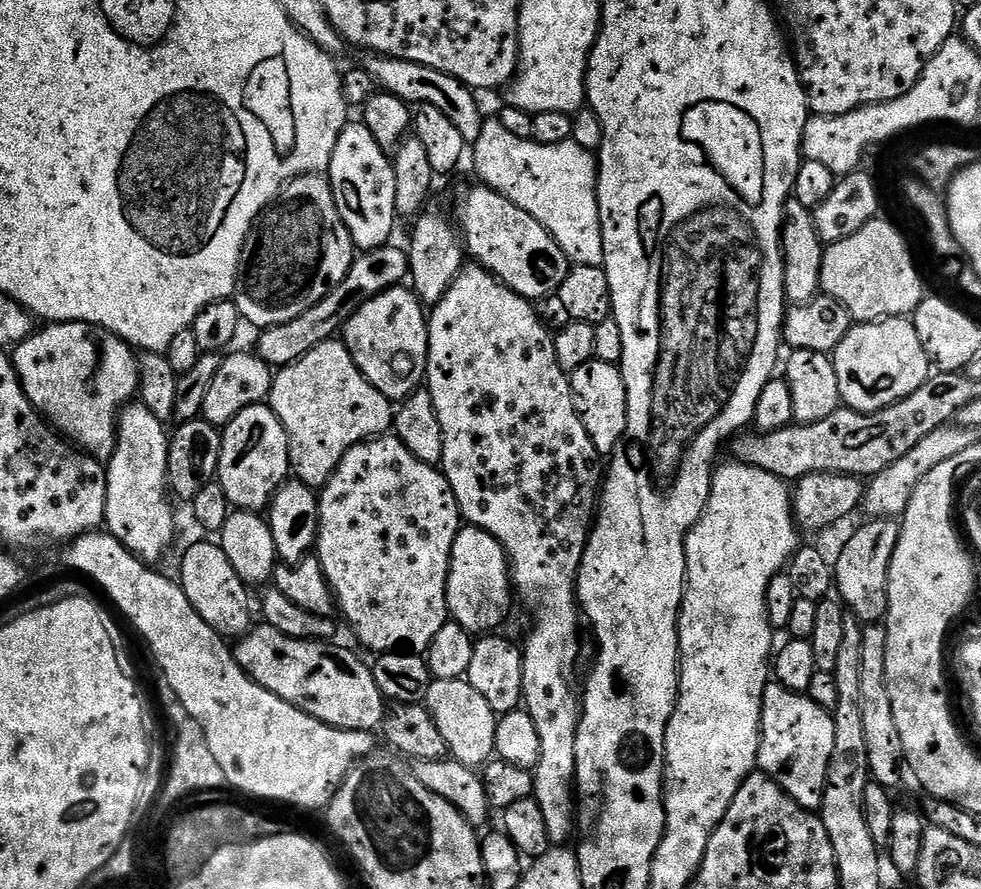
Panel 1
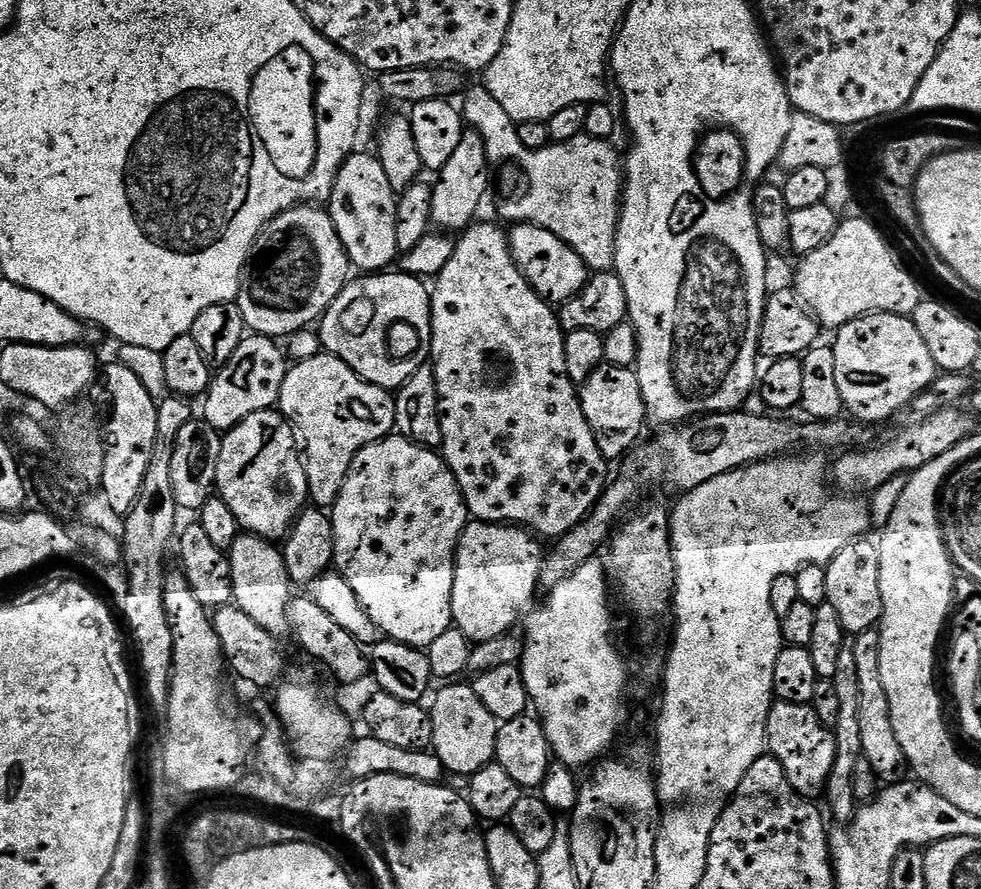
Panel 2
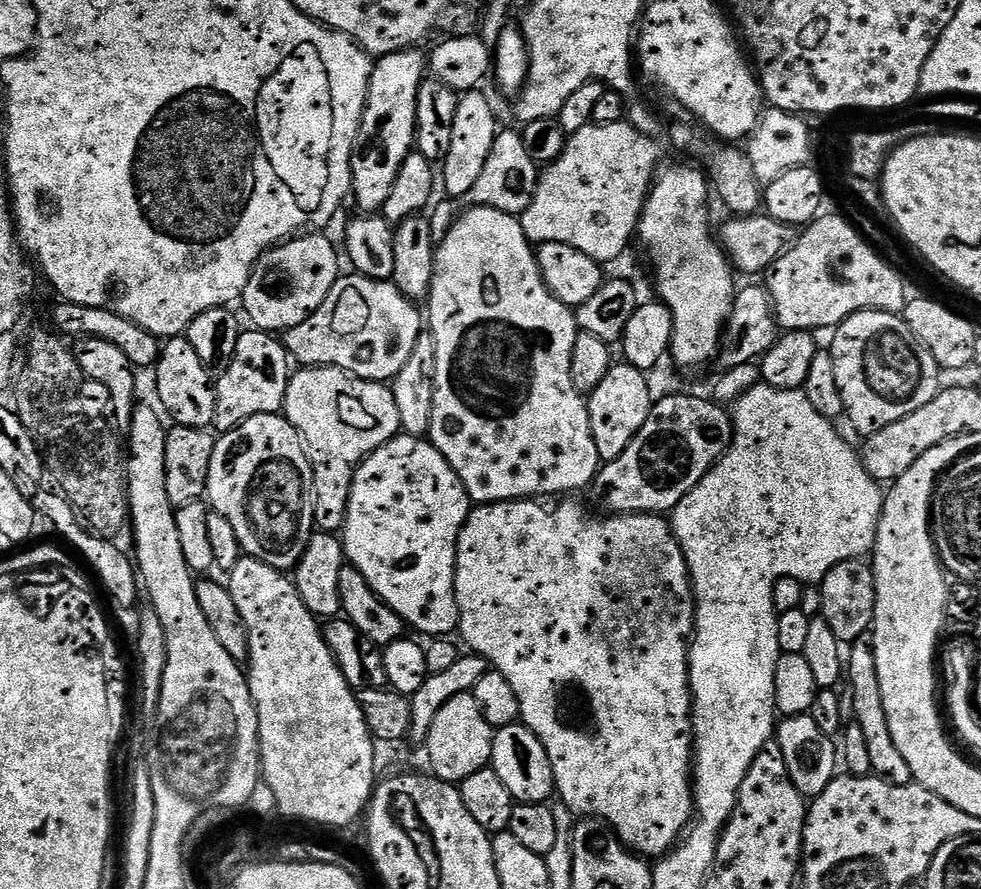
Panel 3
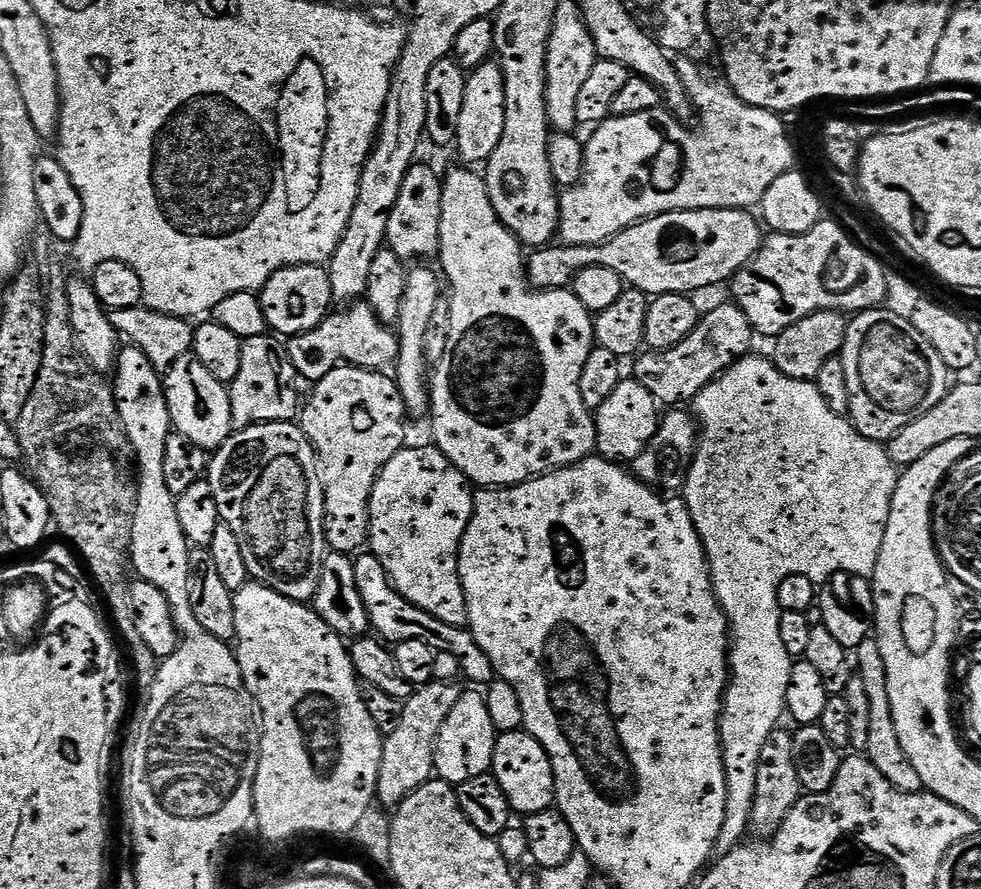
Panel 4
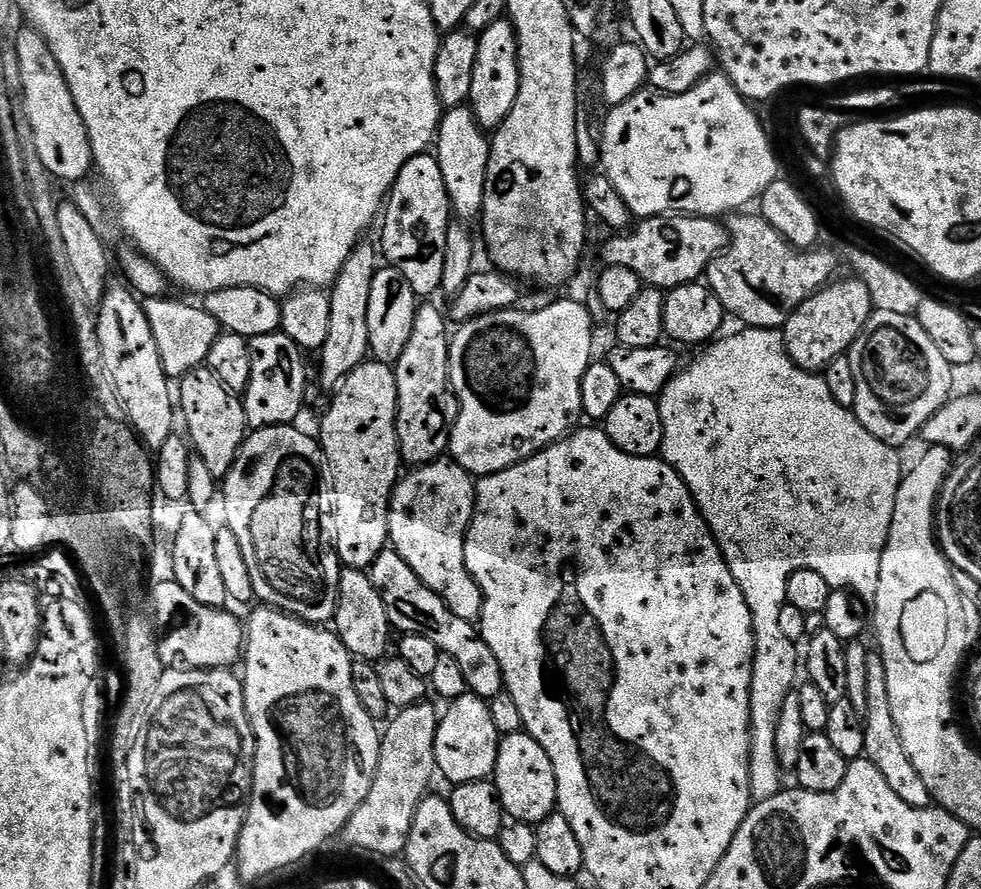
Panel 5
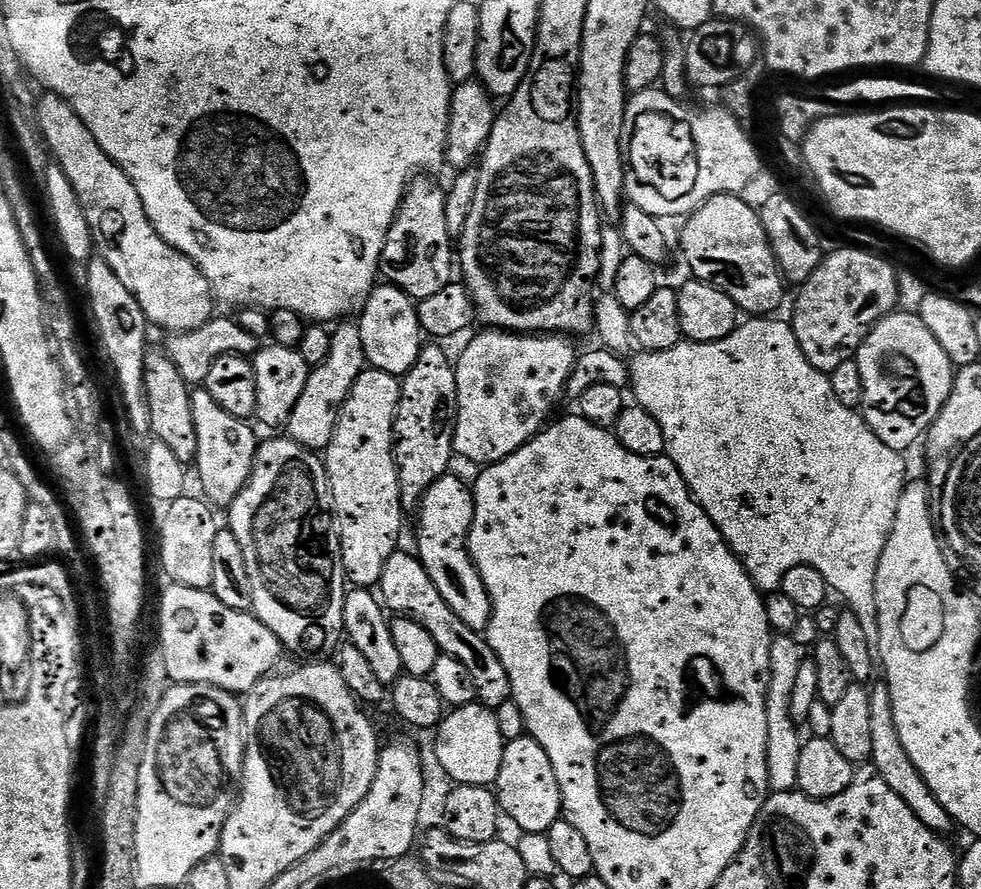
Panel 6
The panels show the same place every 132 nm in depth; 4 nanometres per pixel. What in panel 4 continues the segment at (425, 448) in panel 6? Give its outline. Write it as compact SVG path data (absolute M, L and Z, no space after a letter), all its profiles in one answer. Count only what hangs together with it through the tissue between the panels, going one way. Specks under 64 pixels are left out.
M412 266L408 268L408 277L406 278L406 294L402 294L402 306L400 307L400 316L396 319L394 331L400 341L398 354L394 361L394 379L398 390L404 399L404 410L409 417L420 420L429 415L432 411L432 393L430 391L430 365L426 358L426 333L430 327L430 321L434 318L434 310L442 303L440 296L440 284L442 288L442 276L435 267L432 266Z

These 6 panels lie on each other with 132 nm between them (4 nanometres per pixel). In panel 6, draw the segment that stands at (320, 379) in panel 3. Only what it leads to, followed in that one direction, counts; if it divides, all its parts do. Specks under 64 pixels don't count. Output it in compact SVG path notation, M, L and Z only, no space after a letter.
M369 367L360 377L358 382L350 390L350 394L344 403L344 409L340 411L338 426L334 430L334 438L326 449L326 467L328 469L328 491L332 493L332 507L334 509L334 527L336 535L340 538L340 557L344 563L344 575L349 585L357 588L375 589L382 578L382 570L386 570L386 562L390 562L392 555L398 550L396 544L400 540L400 527L404 524L406 513L400 505L400 483L398 482L398 470L396 469L396 453L394 451L394 433L396 431L396 411L400 405L401 381L395 376L386 374L382 370Z

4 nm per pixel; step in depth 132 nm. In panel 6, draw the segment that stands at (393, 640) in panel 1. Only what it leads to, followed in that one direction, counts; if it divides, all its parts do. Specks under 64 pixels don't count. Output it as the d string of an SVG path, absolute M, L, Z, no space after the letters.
M455 474L438 478L438 482L424 491L416 518L415 551L424 563L426 574L430 574L430 582L438 586L438 594L446 598L446 606L450 606L470 630L487 633L492 620L492 599L468 552L468 535L474 518L472 488L464 485Z

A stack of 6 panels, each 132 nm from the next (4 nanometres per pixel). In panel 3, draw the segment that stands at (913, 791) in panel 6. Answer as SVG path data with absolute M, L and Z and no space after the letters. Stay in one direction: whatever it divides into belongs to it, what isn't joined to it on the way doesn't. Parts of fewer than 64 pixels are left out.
M857 642L851 645L850 655L846 660L846 676L850 681L852 679L852 704L850 700L850 708L856 711L854 722L858 726L862 726L862 732L866 737L866 746L870 753L870 764L873 773L879 776L881 780L890 782L891 784L911 784L913 783L912 771L906 758L902 758L902 754L898 751L898 745L895 744L893 736L890 735L890 722L886 722L886 710L882 704L882 690L878 686L878 666L876 665L876 650L868 642Z

